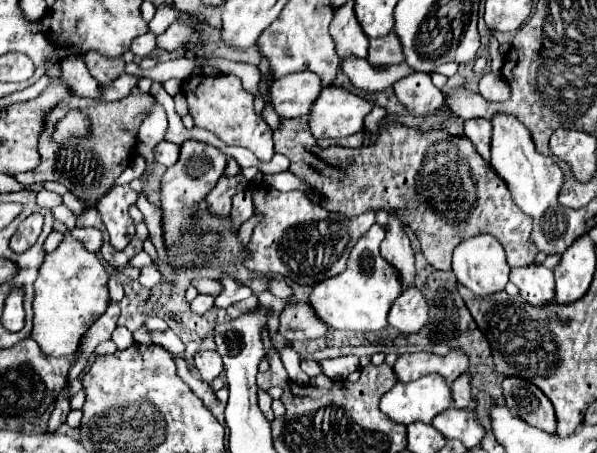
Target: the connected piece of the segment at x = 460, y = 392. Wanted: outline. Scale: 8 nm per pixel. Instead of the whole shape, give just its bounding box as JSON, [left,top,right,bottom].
[451,373,473,409]

